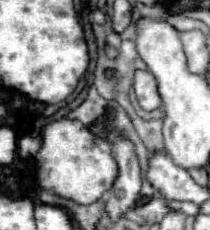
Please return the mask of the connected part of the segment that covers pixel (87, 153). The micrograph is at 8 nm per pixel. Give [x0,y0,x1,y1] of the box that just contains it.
[35,118,117,204]

